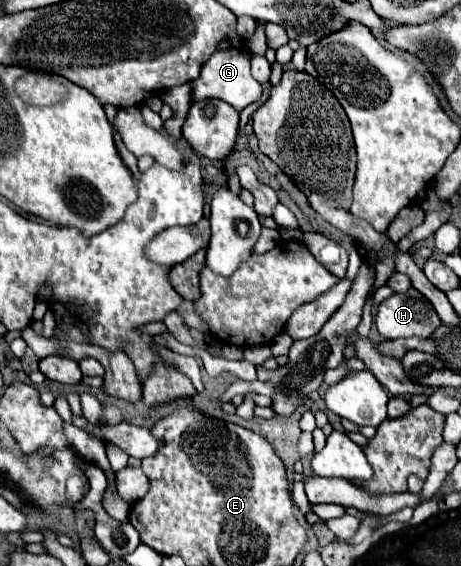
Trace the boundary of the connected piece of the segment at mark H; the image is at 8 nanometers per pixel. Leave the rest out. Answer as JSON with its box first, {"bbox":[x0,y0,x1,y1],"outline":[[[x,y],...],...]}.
{"bbox":[375,288,441,340],"outline":[[[409,288],[381,302],[375,324],[385,340],[397,340],[409,336],[429,338],[441,320],[431,302],[415,288]]]}

